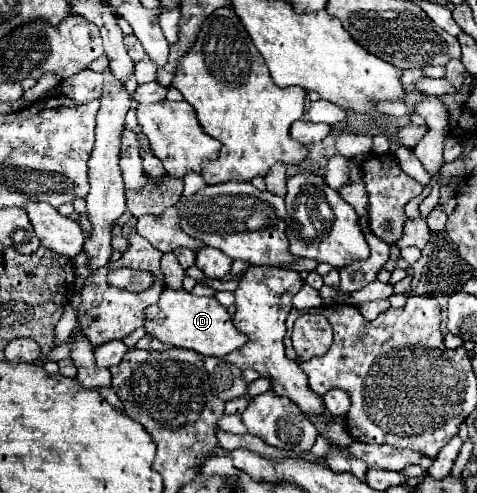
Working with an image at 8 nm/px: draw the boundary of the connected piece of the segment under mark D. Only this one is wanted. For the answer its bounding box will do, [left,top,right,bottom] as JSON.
[144,287,246,357]

